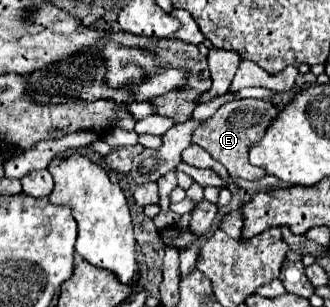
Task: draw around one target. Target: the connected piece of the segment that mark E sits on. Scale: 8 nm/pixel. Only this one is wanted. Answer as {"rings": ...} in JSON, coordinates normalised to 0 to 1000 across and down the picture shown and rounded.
{"rings":[[[733,319],[733,326],[703,326],[685,332],[661,352],[661,365],[618,391],[600,423],[588,423],[582,436],[582,469],[600,469],[612,482],[624,482],[624,495],[673,528],[685,541],[685,554],[697,560],[697,573],[721,573],[739,586],[776,586],[800,573],[800,554],[782,554],[776,541],[764,541],[752,528],[752,495],[764,463],[788,463],[794,436],[806,436],[818,397],[842,378],[842,352],[812,332],[812,326],[770,326],[770,319]]]}

